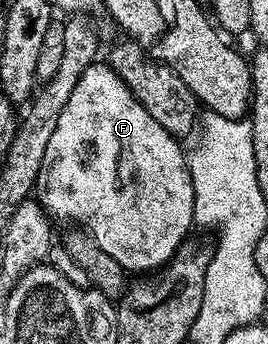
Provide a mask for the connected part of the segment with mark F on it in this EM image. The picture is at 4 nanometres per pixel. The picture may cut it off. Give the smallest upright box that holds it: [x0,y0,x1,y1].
[34,62,197,274]

